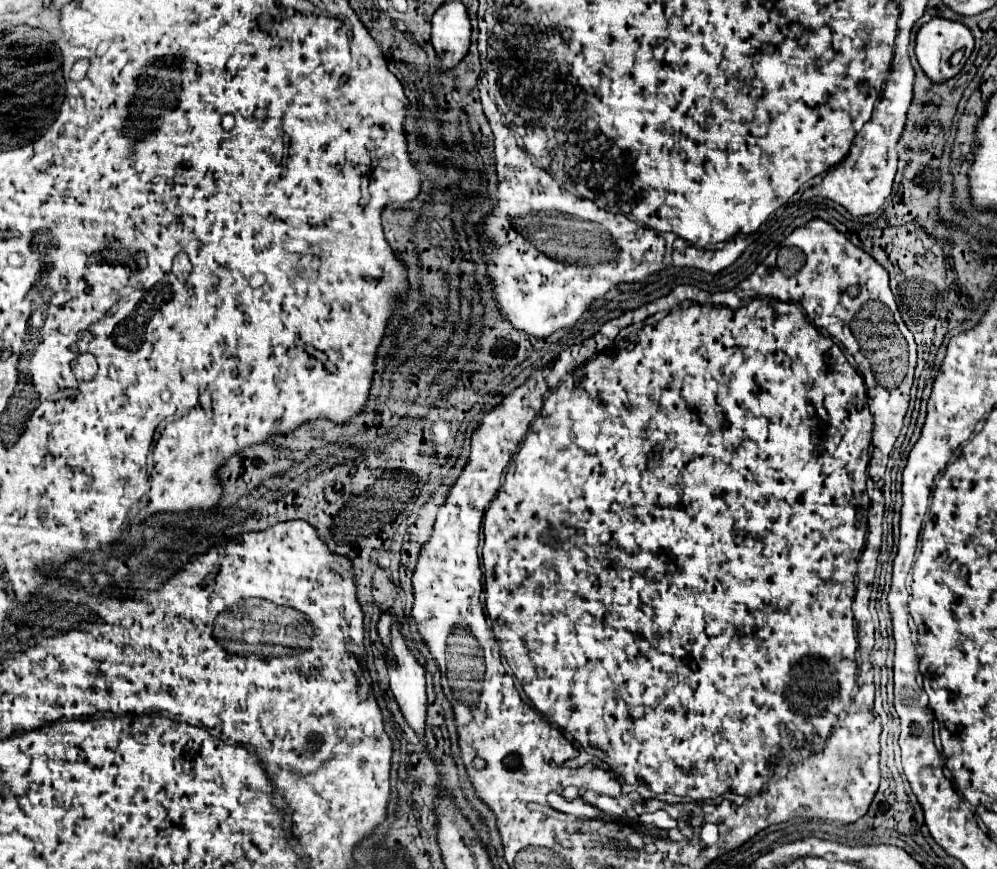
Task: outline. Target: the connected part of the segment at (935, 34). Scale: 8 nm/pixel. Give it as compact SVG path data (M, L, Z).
M932 18L916 34L918 62L934 82L944 82L960 72L962 64L950 64L950 56L960 48L966 50L964 58L968 58L974 48L974 36L962 22L956 20Z

